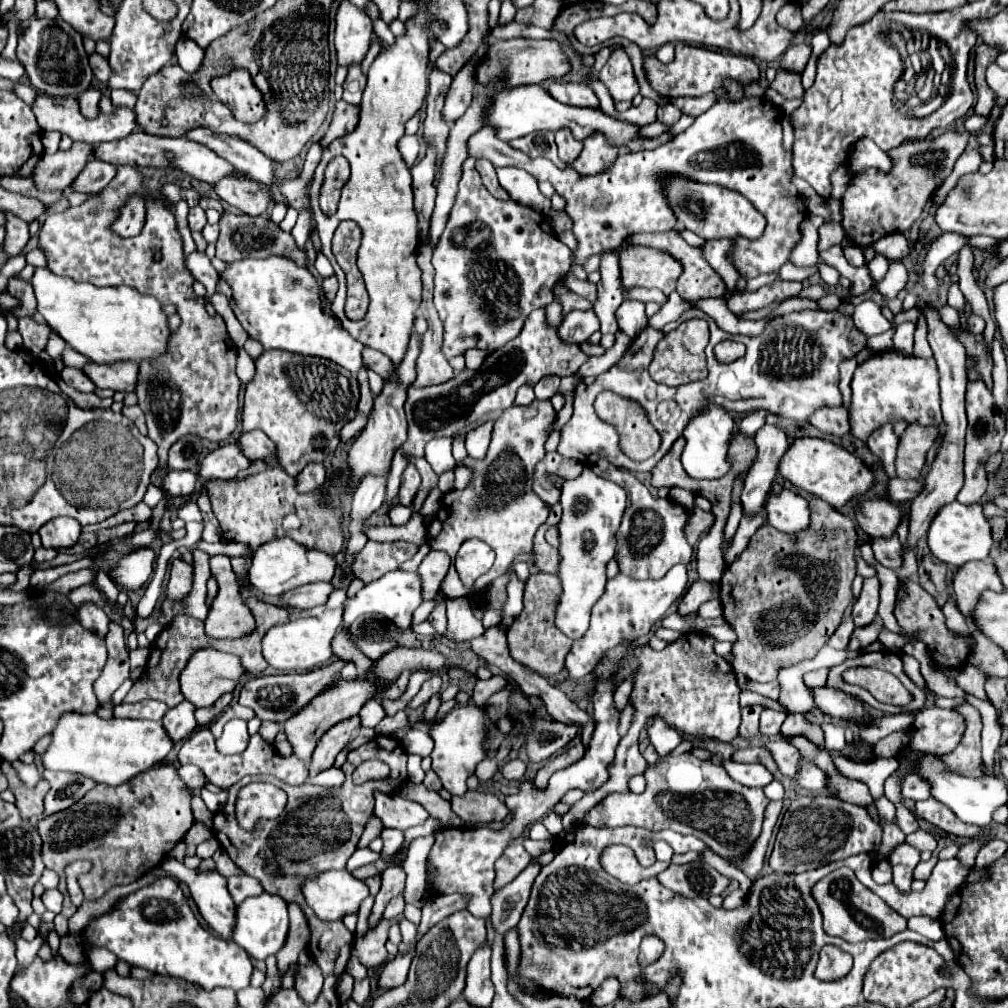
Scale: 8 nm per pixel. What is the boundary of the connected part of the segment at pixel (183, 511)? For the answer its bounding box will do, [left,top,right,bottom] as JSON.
[178,501,203,522]

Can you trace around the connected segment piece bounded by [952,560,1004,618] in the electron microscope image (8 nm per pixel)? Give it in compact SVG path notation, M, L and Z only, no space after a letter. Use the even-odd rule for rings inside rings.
M974 560L960 566L958 572L954 574L952 588L954 588L956 604L966 618L974 610L974 602L978 600L982 590L994 590L994 592L1004 590L994 564L984 560Z

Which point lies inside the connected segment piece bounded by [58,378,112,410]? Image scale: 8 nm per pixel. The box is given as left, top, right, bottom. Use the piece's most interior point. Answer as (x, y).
(87, 401)

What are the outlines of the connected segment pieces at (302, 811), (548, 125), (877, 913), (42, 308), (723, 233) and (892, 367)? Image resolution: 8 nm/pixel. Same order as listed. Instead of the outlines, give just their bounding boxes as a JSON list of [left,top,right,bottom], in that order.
[[214,736,408,906],[488,86,640,146],[814,868,906,942],[30,268,170,364],[664,174,766,240],[850,350,942,442]]

